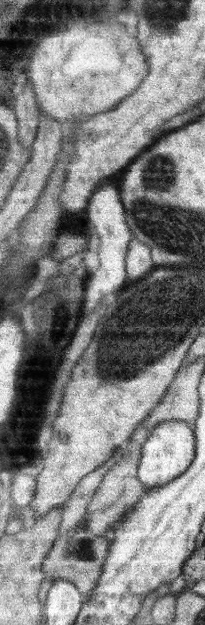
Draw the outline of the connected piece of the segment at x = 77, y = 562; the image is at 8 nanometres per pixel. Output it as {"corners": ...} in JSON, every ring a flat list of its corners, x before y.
{"corners":[[92,530,78,531,73,536,61,534,55,541,49,556,46,558,43,570,45,577,52,579,63,579,74,582,81,591,84,600,90,598,90,594,96,590,100,576,102,575,106,558,110,553,110,536,96,535]]}

